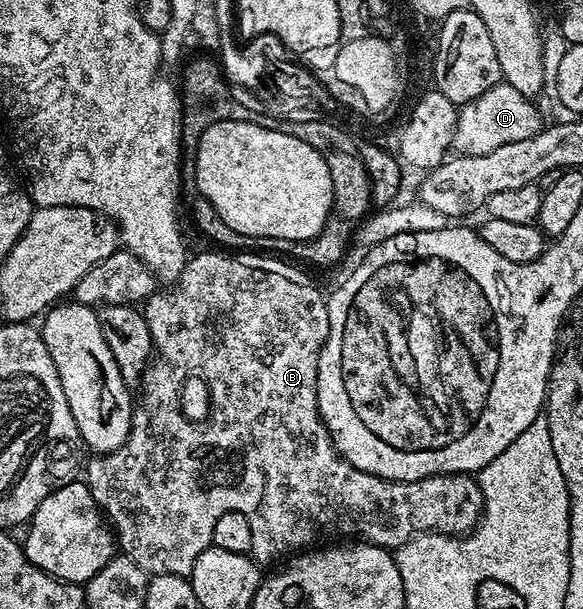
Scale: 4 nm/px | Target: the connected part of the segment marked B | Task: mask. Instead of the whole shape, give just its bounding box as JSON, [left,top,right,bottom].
[83,249,484,577]

